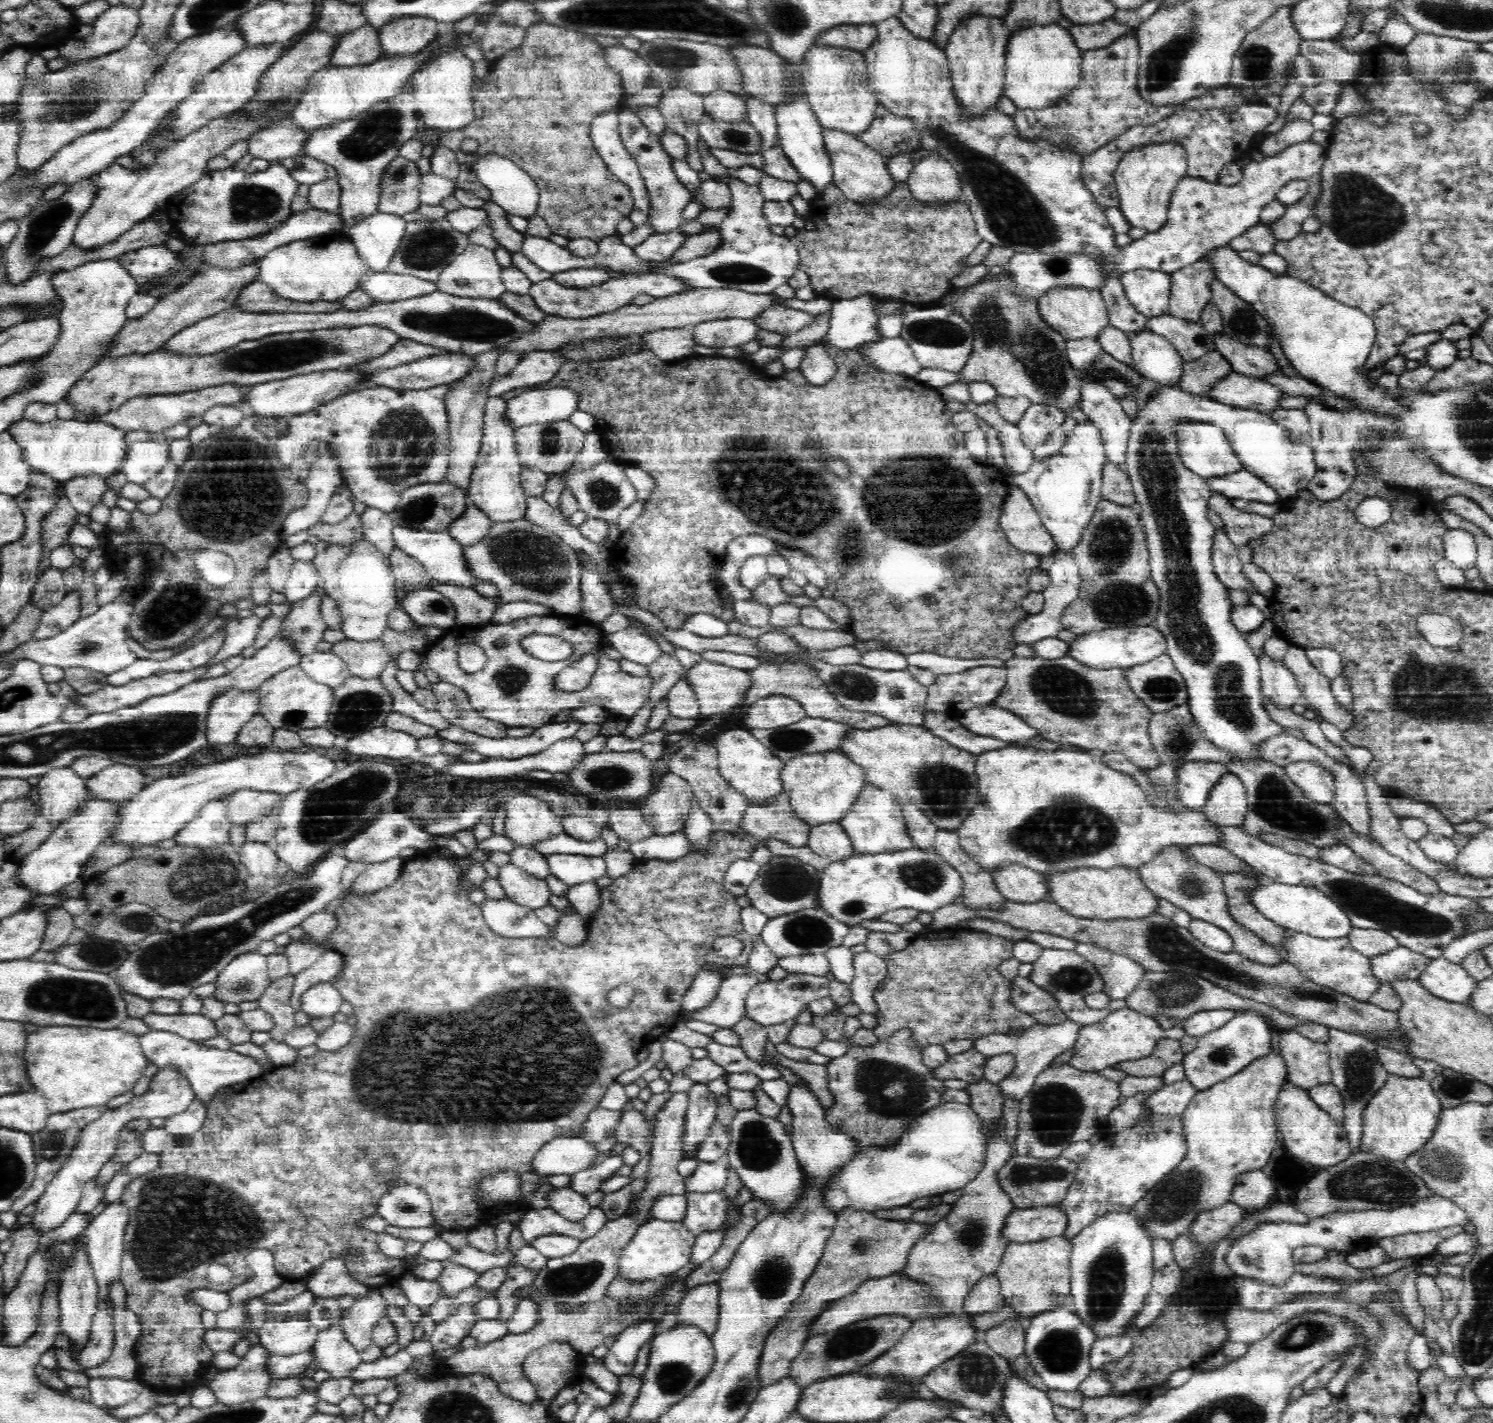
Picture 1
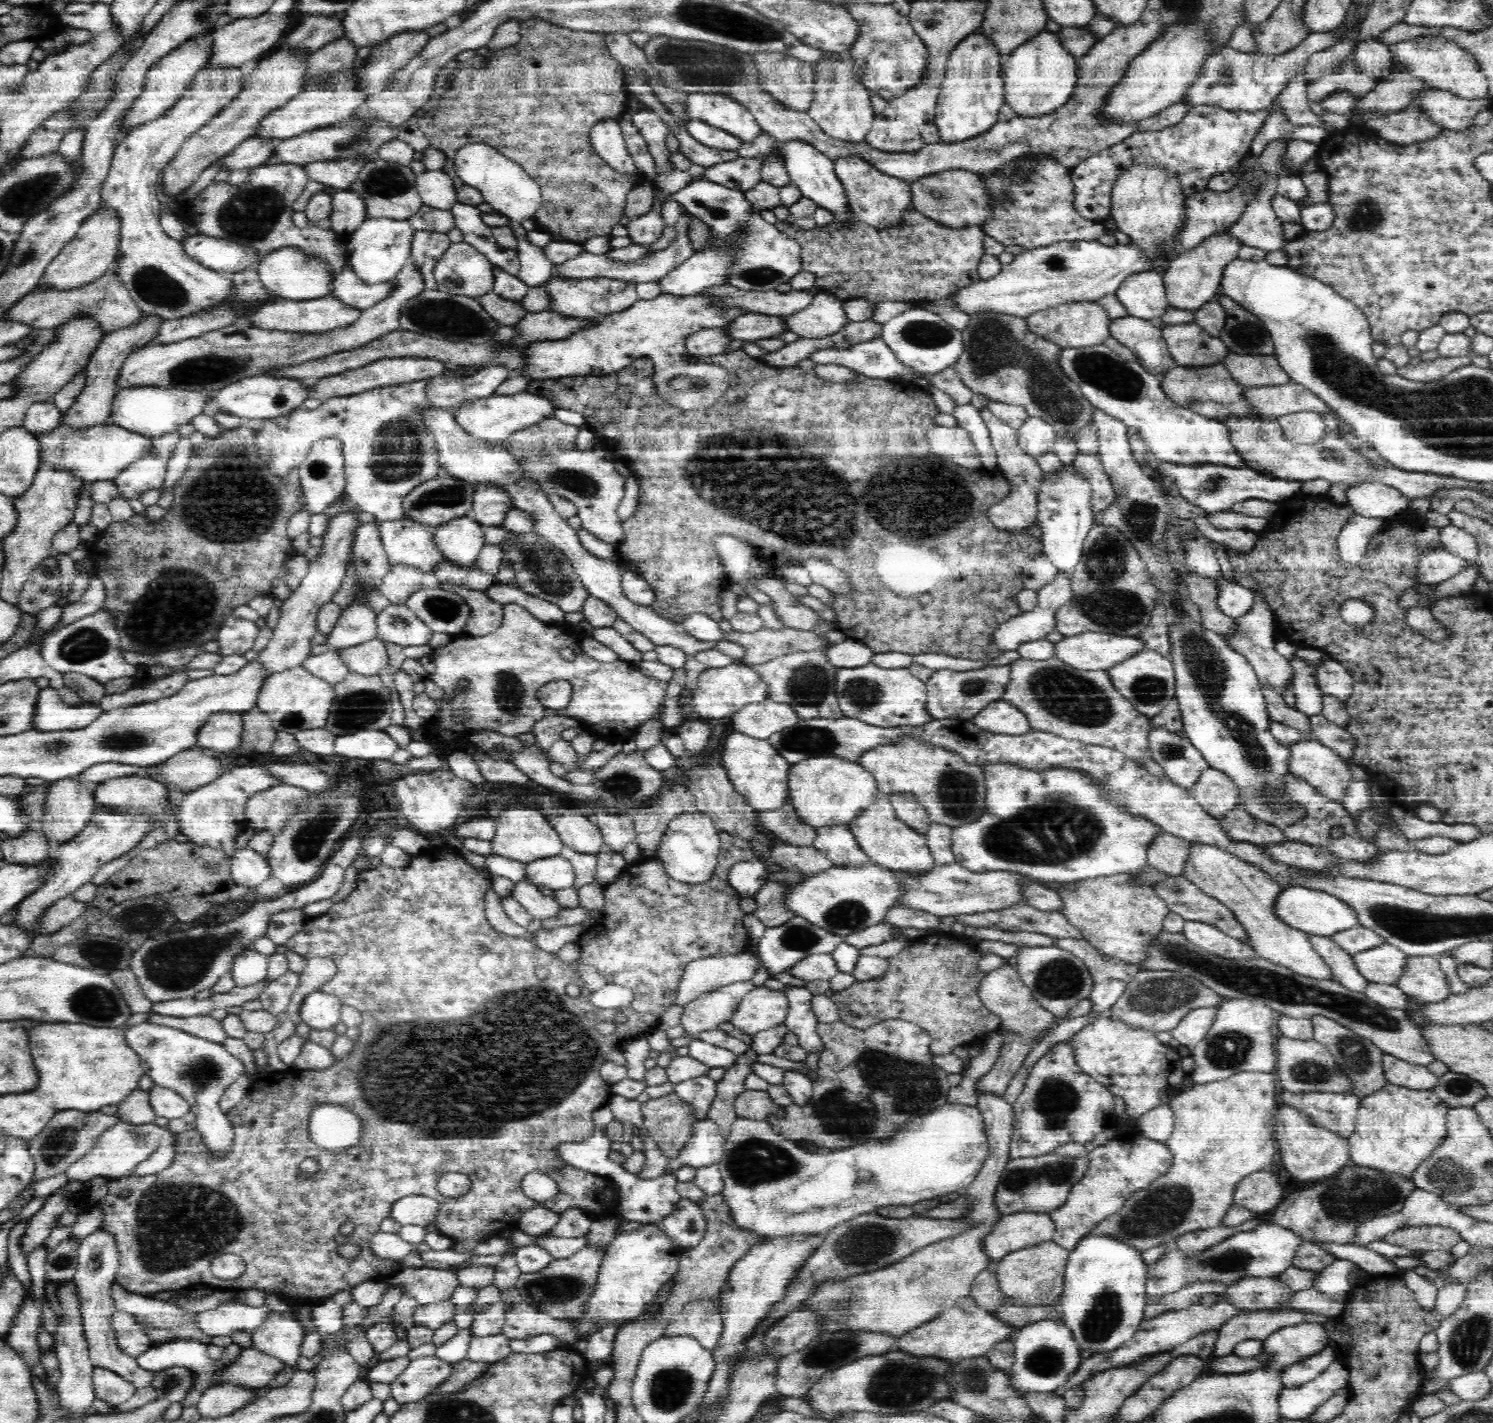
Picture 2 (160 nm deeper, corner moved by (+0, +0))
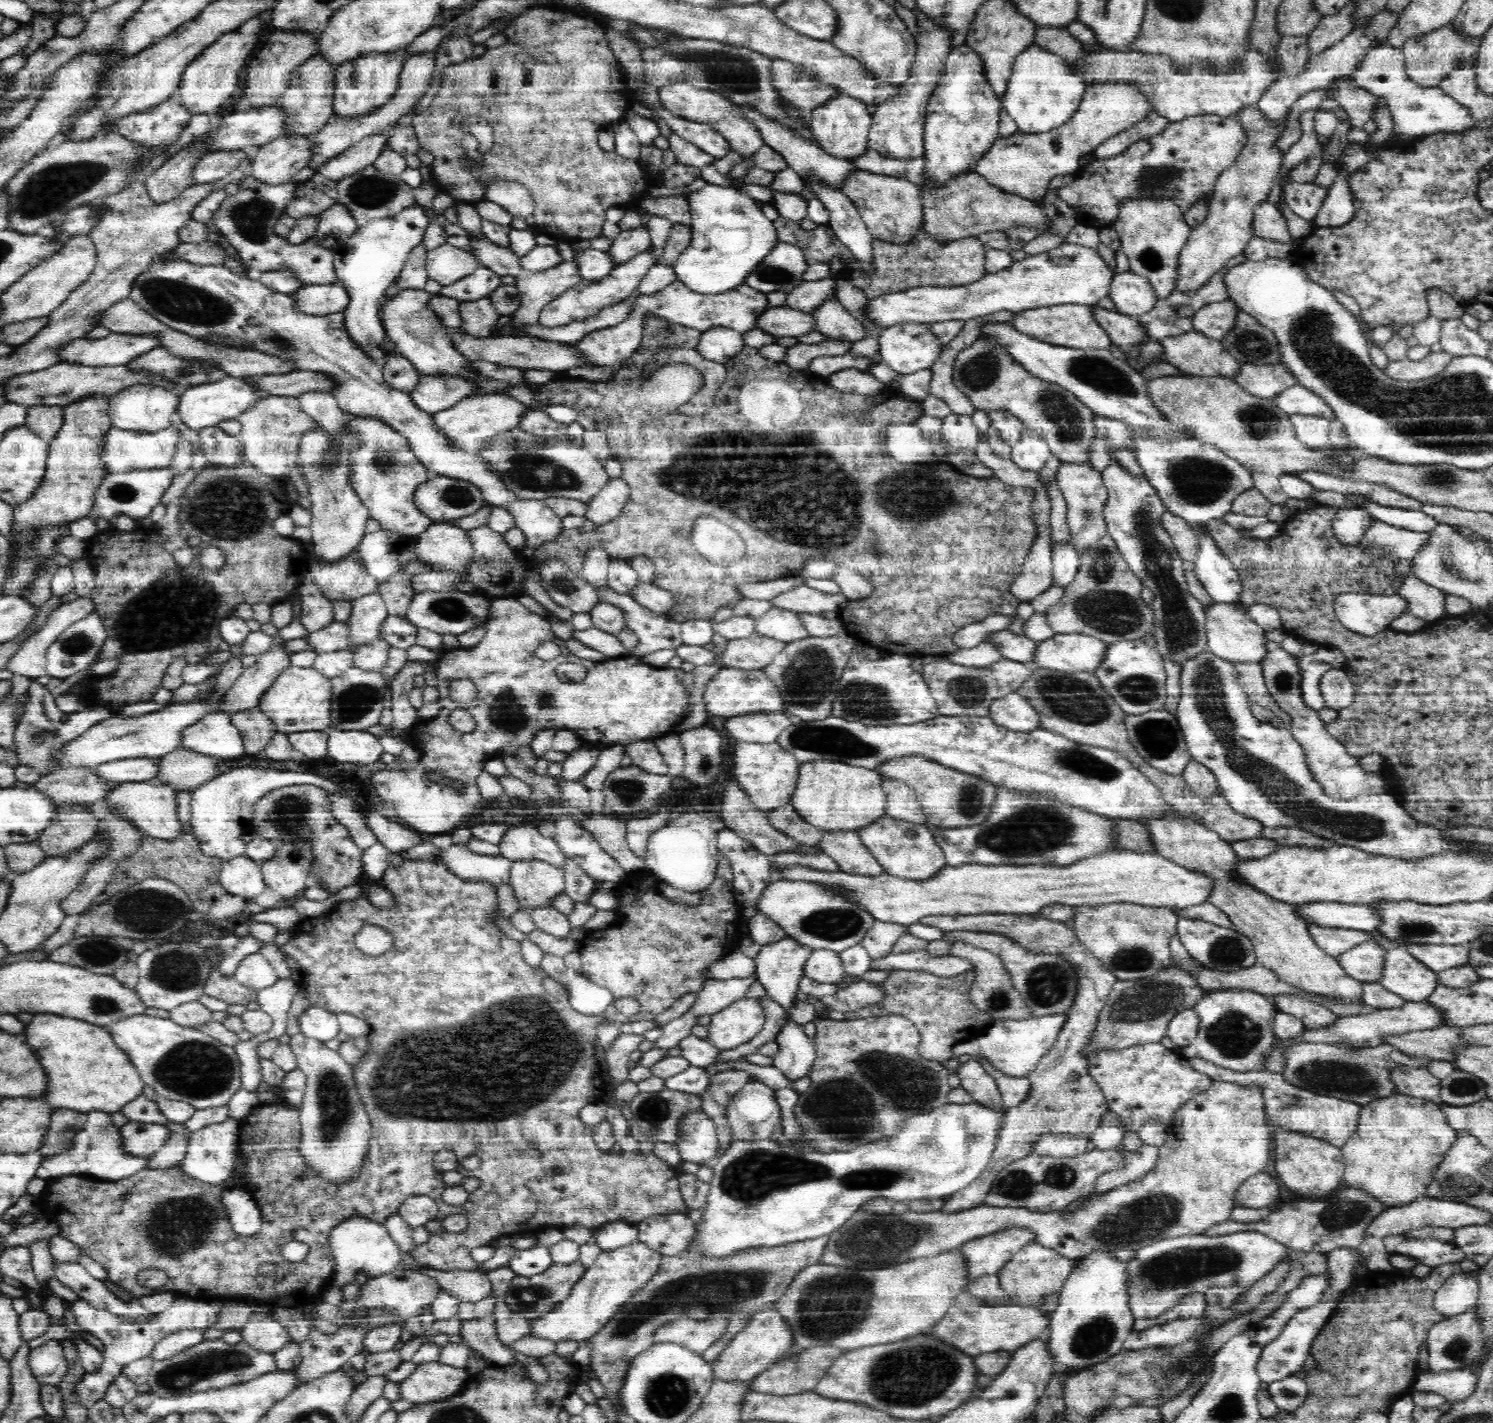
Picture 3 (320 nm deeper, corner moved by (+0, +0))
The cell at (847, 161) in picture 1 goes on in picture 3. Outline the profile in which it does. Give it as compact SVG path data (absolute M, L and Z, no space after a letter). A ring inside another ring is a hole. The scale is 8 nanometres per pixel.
M856 170L842 186L843 193L851 198L873 238L884 239L888 243L906 243L923 227L924 213L918 185L902 178Z

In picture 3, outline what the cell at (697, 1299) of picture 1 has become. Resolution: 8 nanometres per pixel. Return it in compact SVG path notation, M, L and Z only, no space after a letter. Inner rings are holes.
M685 1315L675 1321L663 1324L656 1330L654 1342L674 1342L690 1347L696 1353L703 1353L726 1332L728 1319L713 1316L708 1319L696 1319Z

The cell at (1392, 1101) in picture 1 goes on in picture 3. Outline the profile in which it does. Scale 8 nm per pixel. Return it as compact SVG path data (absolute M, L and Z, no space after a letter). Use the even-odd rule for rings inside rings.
M1400 1092L1376 1098L1361 1107L1356 1133L1341 1147L1345 1162L1343 1181L1371 1191L1386 1208L1410 1204L1427 1196L1426 1187L1431 1181L1431 1175L1444 1154L1456 1142L1457 1134L1447 1122L1446 1113L1436 1100L1414 1098Z

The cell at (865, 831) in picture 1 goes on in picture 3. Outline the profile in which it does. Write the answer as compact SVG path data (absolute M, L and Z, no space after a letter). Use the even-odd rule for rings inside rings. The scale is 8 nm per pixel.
M886 814L878 818L876 822L862 826L857 833L864 846L870 850L872 856L888 874L905 879L926 879L932 878L937 871L947 865L944 853L936 844L934 835L927 824L917 825Z

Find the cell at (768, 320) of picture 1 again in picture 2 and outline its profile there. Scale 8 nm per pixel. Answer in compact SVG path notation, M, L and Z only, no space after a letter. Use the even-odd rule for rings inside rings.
M819 289L804 310L782 317L788 330L806 338L824 338L846 327L851 321L844 311L844 300Z

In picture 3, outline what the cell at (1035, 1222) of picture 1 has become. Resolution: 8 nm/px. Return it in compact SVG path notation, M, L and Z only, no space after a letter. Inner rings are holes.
M1012 1226L964 1243L960 1249L968 1262L968 1281L983 1274L997 1274L1013 1254L1032 1242L1036 1242L1034 1230Z

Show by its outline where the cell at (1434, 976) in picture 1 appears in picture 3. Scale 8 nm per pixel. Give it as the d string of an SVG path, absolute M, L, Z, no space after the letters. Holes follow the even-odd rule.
M1403 948L1387 949L1382 974L1375 980L1409 1002L1431 997L1438 973Z

